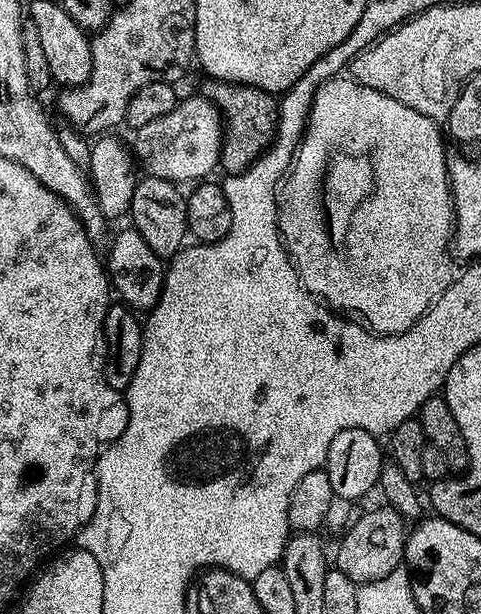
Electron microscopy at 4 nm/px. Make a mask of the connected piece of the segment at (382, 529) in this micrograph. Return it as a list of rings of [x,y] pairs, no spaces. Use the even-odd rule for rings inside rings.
[[[382,506],[369,516],[361,516],[349,528],[349,533],[341,540],[337,548],[336,571],[347,574],[351,582],[358,586],[379,582],[379,578],[387,578],[395,569],[402,567],[406,559],[405,546],[407,543],[407,520],[393,507]]]

